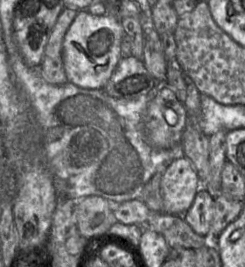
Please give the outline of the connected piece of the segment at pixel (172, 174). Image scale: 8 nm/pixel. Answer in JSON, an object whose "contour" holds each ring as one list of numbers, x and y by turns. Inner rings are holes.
{"contour":[[176,155,164,168,160,182,163,212,183,216,200,187,201,182,191,162,184,155]]}

